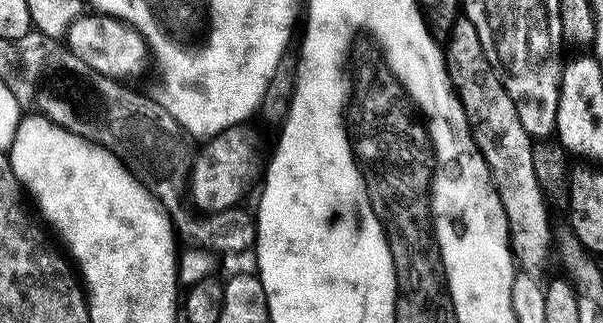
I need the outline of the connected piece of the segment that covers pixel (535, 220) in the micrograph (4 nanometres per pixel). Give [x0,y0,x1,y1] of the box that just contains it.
[444,18,553,276]

